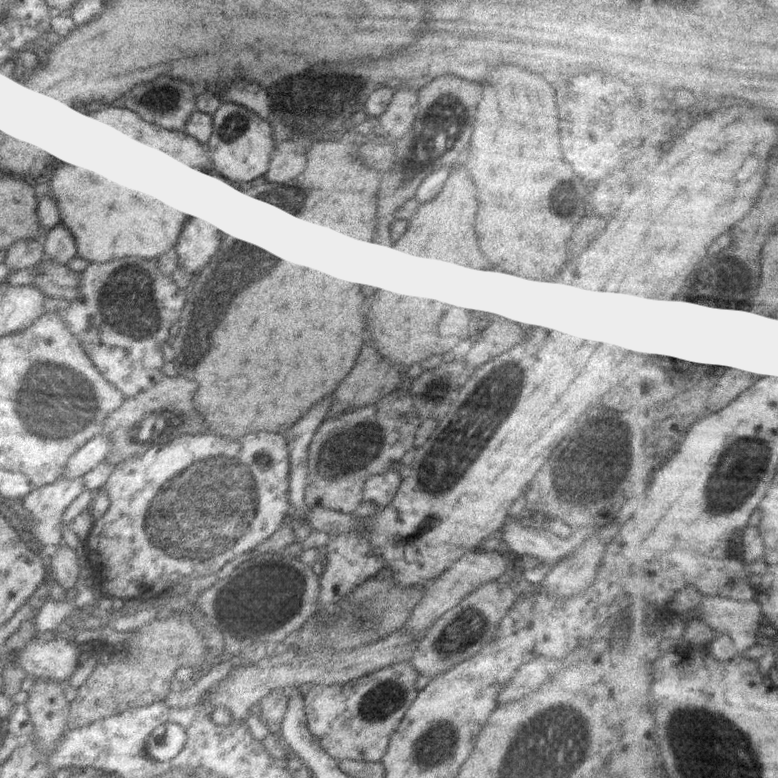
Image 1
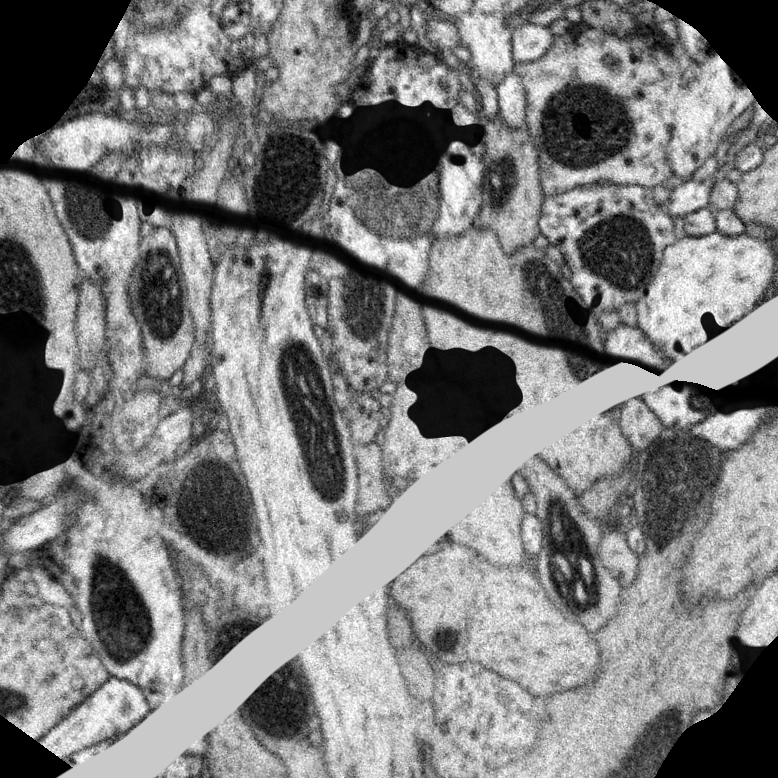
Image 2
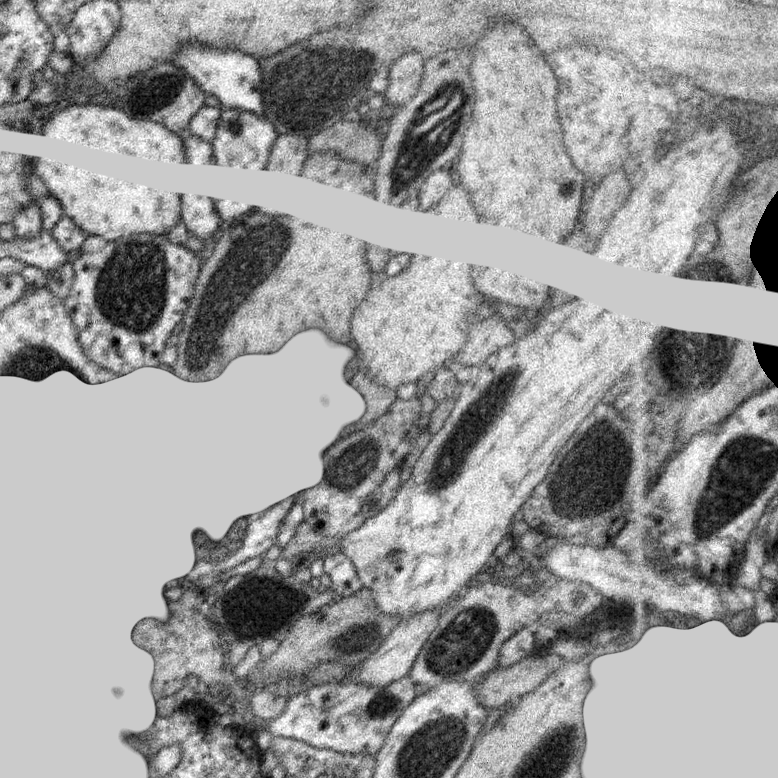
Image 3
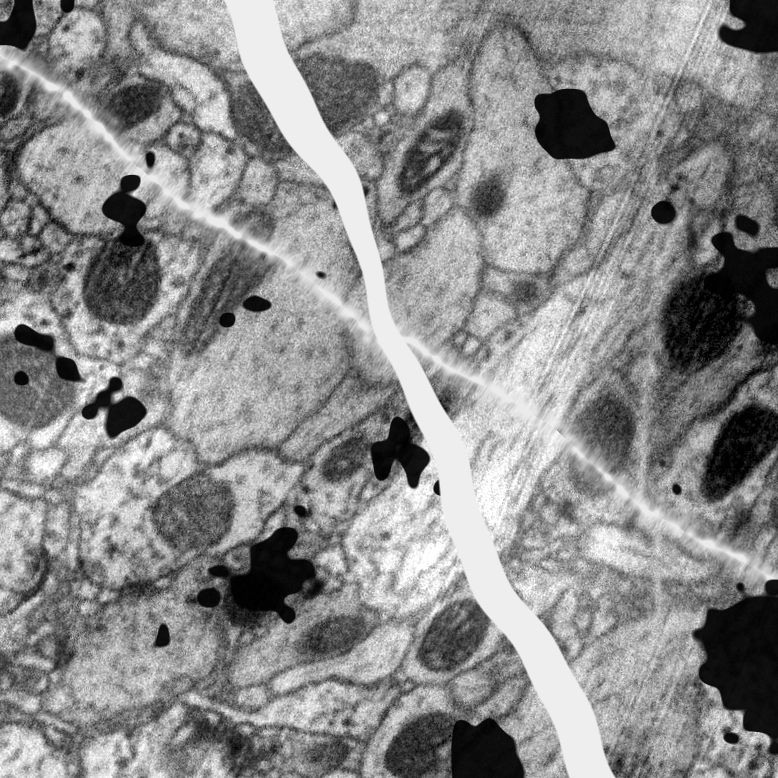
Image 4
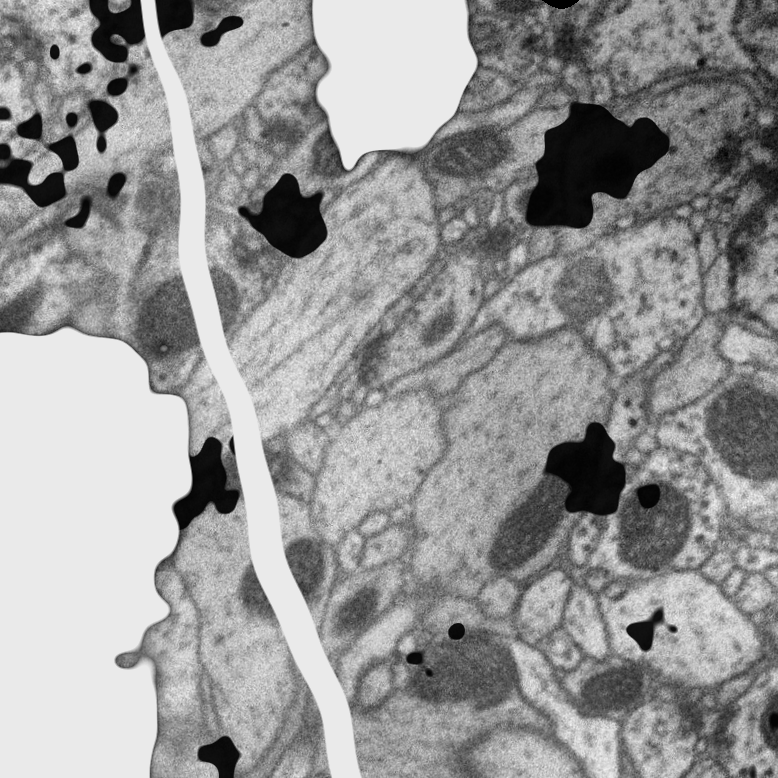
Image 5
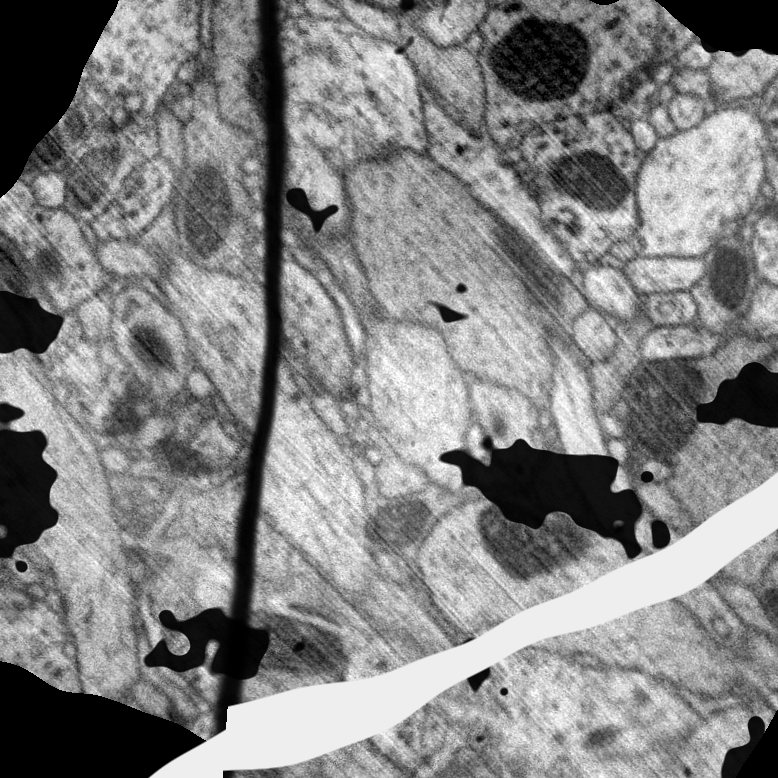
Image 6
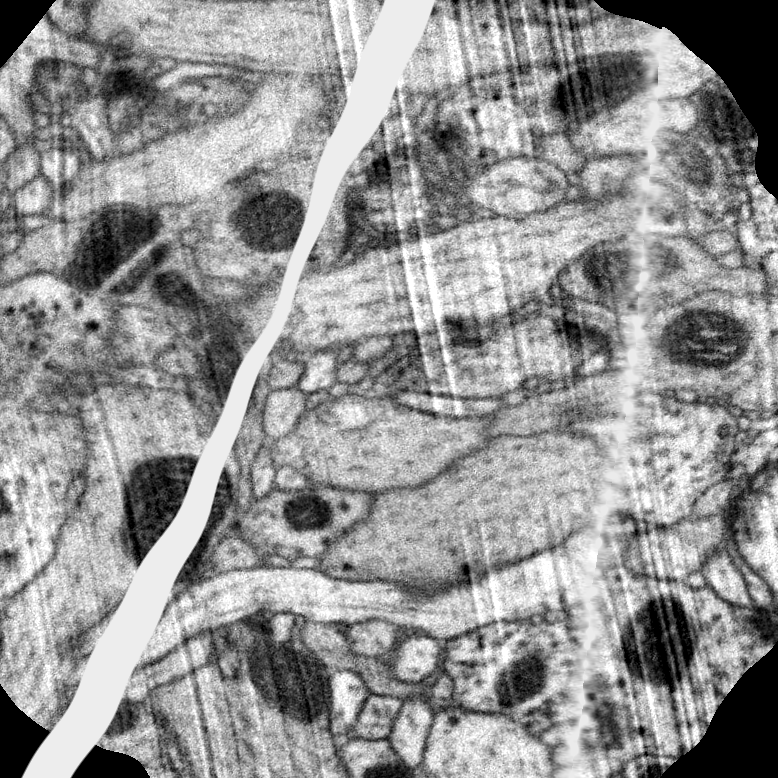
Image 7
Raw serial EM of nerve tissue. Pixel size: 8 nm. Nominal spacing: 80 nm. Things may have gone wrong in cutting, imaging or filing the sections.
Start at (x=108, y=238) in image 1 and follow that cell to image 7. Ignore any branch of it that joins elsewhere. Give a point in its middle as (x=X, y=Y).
(x=495, y=773)

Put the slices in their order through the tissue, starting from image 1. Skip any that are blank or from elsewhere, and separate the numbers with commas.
1, 2, 3, 4, 5, 6, 7

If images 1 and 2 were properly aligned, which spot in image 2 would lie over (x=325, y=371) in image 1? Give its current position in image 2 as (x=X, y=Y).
(x=450, y=335)

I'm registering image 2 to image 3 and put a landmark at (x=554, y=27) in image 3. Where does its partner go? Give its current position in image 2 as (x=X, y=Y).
(x=576, y=722)

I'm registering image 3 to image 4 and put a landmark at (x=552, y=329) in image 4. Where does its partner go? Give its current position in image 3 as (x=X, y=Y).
(x=544, y=358)

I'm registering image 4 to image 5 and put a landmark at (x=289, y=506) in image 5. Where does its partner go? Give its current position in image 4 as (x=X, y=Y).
(x=502, y=253)

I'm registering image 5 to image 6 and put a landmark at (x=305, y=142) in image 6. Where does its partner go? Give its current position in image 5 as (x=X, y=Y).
(x=585, y=274)

